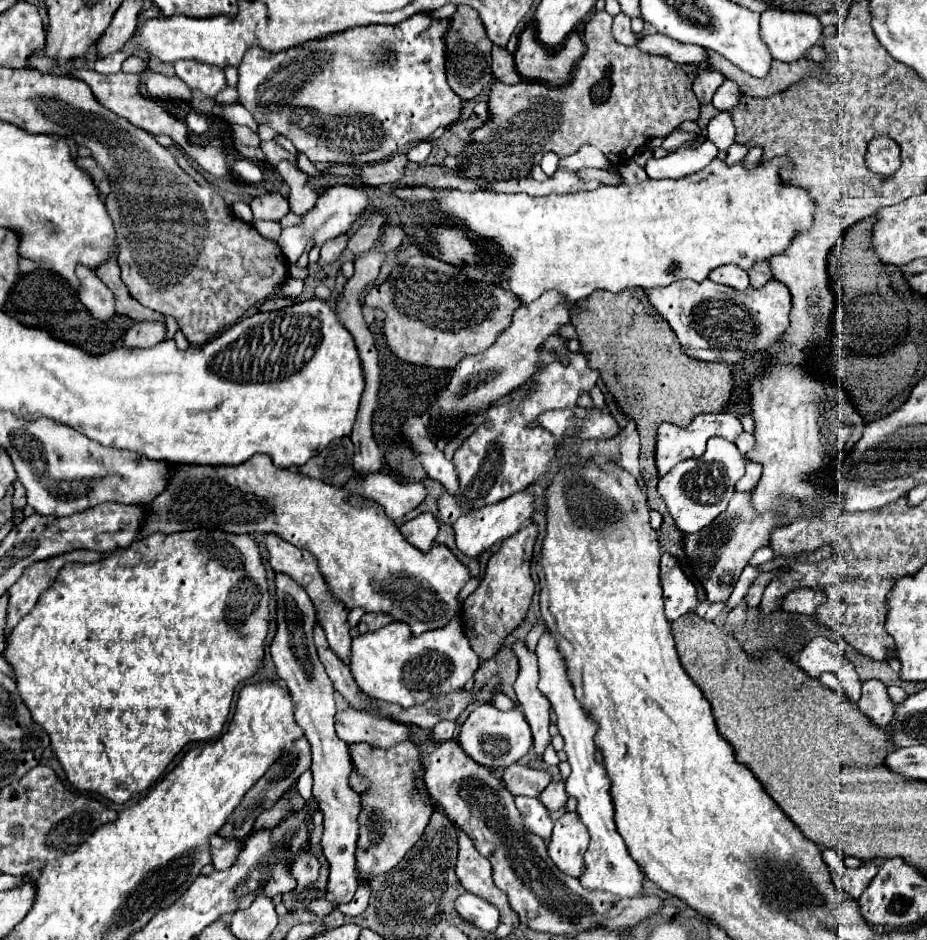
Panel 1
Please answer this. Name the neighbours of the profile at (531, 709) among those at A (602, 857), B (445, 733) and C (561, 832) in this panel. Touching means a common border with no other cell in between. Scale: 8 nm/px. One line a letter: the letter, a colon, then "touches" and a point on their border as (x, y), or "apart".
A: touches (538, 680)
B: apart
C: apart

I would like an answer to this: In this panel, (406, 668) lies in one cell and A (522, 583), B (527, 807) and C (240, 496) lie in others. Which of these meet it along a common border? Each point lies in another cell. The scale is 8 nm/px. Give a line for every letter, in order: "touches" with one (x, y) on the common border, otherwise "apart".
A: touches (469, 641)
B: apart
C: touches (426, 630)

